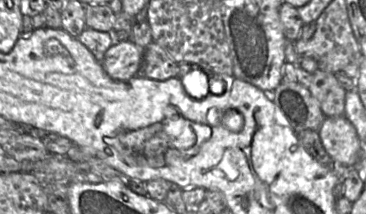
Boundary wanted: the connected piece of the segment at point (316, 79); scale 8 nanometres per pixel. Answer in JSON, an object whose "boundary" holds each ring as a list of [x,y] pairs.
{"boundary":[[[316,71],[307,88],[317,100],[325,118],[344,115],[346,91],[338,83],[334,74]]]}

